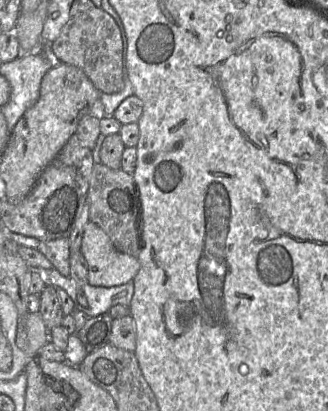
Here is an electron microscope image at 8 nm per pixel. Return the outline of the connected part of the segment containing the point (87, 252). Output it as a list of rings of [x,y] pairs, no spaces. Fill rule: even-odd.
[[[91,221],[84,226],[81,253],[87,263],[87,281],[91,286],[126,284],[140,268],[137,257],[117,251],[108,235]]]

